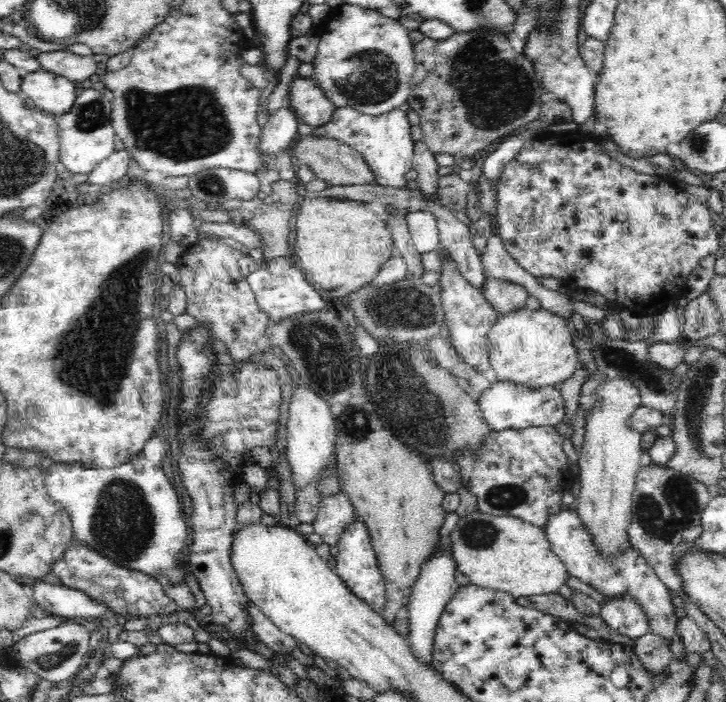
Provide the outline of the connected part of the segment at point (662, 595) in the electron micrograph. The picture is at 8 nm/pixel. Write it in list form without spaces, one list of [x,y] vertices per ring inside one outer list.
[[[565,508],[562,512],[551,517],[544,533],[546,533],[551,550],[560,560],[564,561],[566,569],[571,576],[579,578],[586,584],[608,596],[608,600],[617,600],[627,596],[634,600],[648,621],[647,632],[665,640],[670,644],[671,636],[676,633],[678,618],[674,612],[670,588],[655,573],[650,563],[636,551],[632,544],[628,544],[620,554],[607,556],[599,546],[591,530],[580,519],[579,512],[572,512]]]

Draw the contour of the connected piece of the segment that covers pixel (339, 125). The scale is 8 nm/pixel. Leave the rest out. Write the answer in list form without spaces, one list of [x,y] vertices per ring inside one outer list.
[[[342,107],[334,110],[329,122],[320,126],[316,132],[312,133],[312,136],[340,141],[341,144],[360,151],[373,172],[376,183],[404,189],[407,183],[404,174],[412,170],[415,145],[410,134],[411,127],[406,117],[405,107],[396,107],[380,115],[362,114],[352,107]]]

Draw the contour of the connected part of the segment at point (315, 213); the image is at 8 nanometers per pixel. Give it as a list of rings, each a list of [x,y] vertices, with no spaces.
[[[302,197],[296,208],[296,246],[294,254],[298,262],[294,262],[300,271],[306,270],[312,280],[330,292],[330,296],[340,298],[350,292],[362,289],[371,283],[383,270],[383,264],[394,255],[395,248],[392,233],[385,220],[366,207],[366,203],[351,200],[336,200],[328,197]]]

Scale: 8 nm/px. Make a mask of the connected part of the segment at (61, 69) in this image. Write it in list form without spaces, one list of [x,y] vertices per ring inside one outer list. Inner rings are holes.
[[[65,50],[42,52],[37,60],[44,71],[66,77],[72,82],[82,82],[89,79],[98,70],[98,64],[93,56],[78,56]]]

